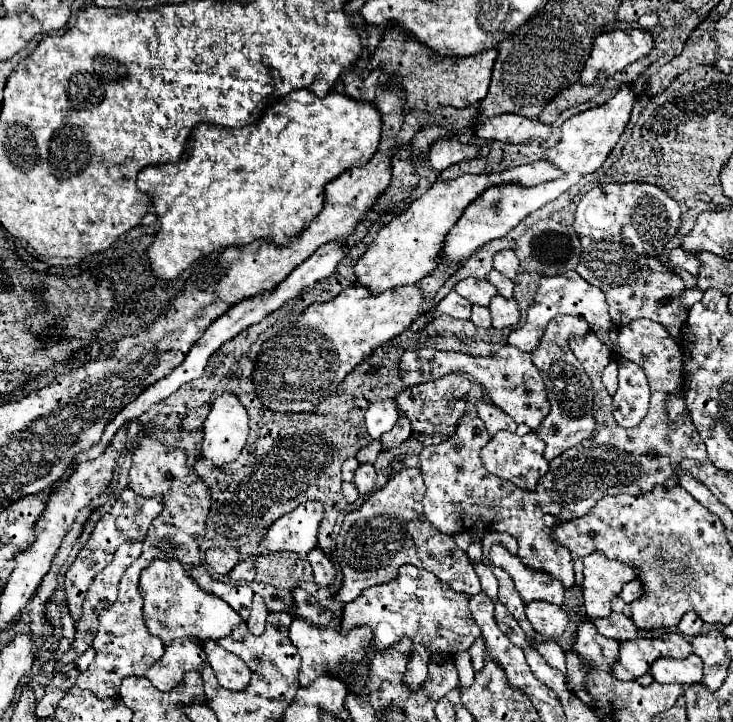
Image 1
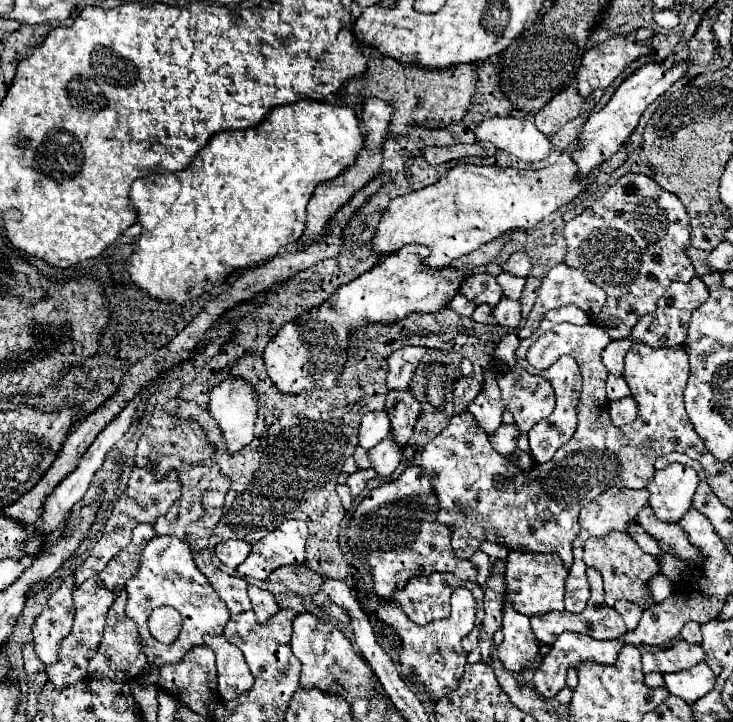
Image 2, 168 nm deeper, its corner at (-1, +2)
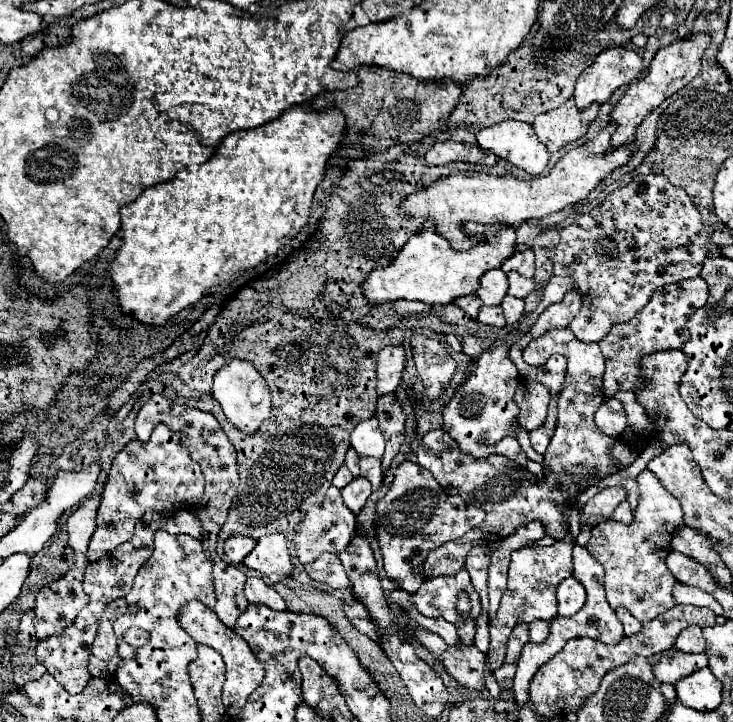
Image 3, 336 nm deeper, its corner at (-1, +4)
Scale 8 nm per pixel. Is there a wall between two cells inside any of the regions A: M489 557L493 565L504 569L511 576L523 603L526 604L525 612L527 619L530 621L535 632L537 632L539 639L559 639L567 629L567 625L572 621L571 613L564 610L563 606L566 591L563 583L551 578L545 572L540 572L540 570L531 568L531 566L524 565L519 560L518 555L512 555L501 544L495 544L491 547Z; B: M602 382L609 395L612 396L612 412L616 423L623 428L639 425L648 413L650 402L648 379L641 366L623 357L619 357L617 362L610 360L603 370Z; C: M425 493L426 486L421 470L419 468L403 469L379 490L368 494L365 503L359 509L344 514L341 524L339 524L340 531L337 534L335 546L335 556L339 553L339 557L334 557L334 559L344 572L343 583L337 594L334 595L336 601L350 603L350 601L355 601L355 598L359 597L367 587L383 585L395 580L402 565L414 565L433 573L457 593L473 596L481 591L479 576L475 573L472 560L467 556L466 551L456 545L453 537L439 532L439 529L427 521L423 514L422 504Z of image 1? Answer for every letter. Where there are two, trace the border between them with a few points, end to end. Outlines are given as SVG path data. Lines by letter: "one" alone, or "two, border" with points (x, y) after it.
A: two, border (526, 604), (533, 600), (542, 600), (562, 606)
B: two, border (617, 362), (617, 387), (612, 396)
C: one

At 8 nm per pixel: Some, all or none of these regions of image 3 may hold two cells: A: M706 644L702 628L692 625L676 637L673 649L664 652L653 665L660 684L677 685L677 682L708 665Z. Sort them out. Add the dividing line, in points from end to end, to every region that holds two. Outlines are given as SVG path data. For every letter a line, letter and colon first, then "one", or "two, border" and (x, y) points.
A: two, border (673, 648), (677, 651), (704, 653)

